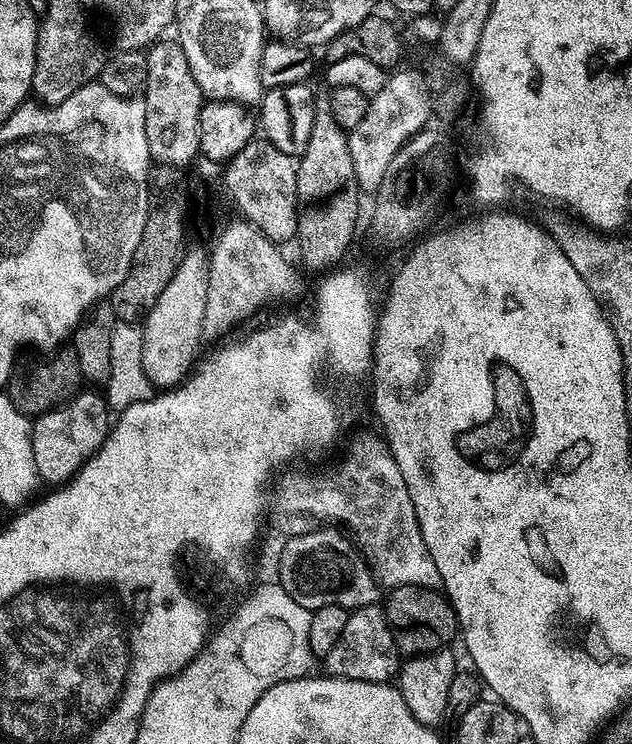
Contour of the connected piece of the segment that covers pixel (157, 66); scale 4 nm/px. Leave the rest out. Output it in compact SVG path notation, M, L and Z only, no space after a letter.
M161 39L147 49L146 80L142 93L146 110L146 146L153 161L187 165L188 156L200 156L200 115L206 103L203 90L190 72L190 62L175 39Z

